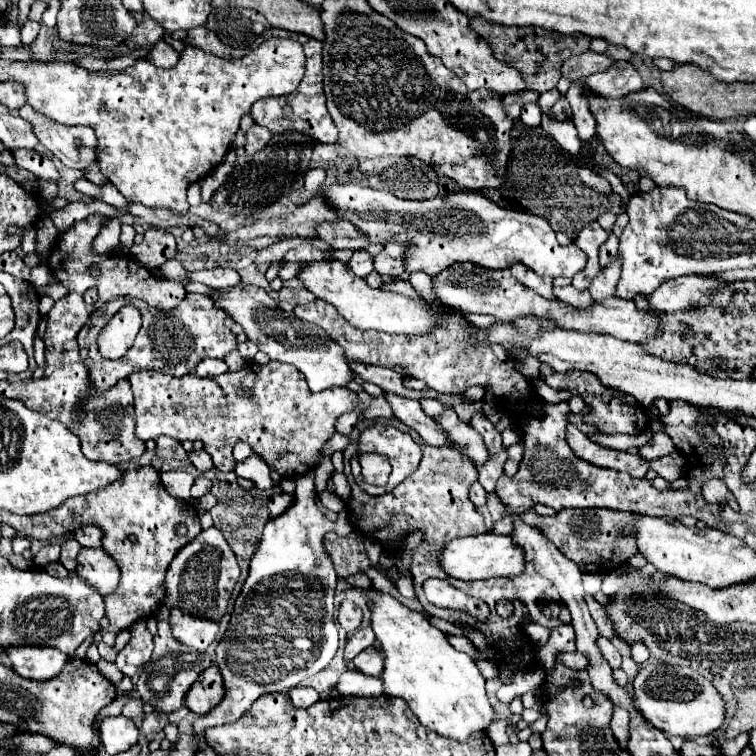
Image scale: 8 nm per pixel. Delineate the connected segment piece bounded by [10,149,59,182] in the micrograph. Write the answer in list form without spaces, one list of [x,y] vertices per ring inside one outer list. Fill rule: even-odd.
[[[14,149],[10,151],[15,157],[16,164],[23,166],[25,170],[33,172],[39,180],[59,180],[59,172],[55,164],[36,149]]]

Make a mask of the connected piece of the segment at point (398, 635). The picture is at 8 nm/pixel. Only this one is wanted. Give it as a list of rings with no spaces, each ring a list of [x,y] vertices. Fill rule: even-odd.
[[[373,586],[367,588],[367,596],[371,600],[371,628],[375,632],[375,638],[383,652],[383,658],[385,658],[385,668],[381,674],[385,694],[405,698],[409,708],[413,710],[413,714],[419,718],[419,722],[425,728],[429,728],[441,736],[463,742],[473,732],[485,732],[487,726],[495,720],[495,712],[485,694],[485,678],[479,672],[479,668],[475,666],[475,662],[465,652],[457,652],[447,642],[445,634],[441,630],[437,630],[435,626],[431,626],[423,618],[423,614],[409,610],[397,598],[393,598],[389,594],[379,594]]]

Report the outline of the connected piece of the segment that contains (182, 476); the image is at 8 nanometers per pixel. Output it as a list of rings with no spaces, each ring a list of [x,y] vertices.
[[[175,470],[175,472],[163,472],[161,474],[161,480],[163,480],[163,486],[165,490],[175,496],[175,498],[181,498],[181,500],[189,500],[191,494],[191,486],[195,482],[195,478],[187,472],[181,472],[181,470]]]

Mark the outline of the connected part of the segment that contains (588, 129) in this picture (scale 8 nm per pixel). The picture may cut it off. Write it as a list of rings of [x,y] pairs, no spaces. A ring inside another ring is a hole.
[[[573,82],[569,92],[565,94],[565,98],[569,100],[569,104],[573,108],[573,124],[577,128],[577,136],[579,136],[581,144],[587,144],[595,136],[595,118],[589,112],[589,104],[583,96],[583,86],[579,82]]]

